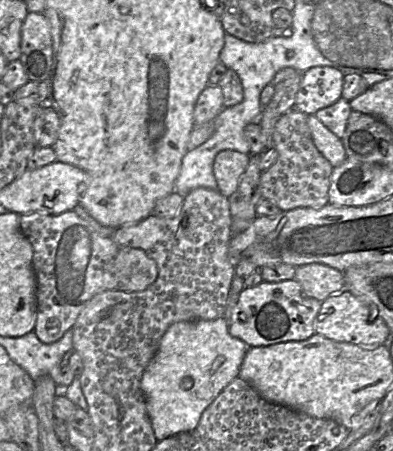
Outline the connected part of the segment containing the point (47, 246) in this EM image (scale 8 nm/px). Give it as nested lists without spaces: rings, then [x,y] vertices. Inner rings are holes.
[[[73,210],[60,214],[31,212],[20,215],[20,229],[33,247],[37,282],[37,319],[34,331],[45,344],[61,339],[73,327],[85,304],[106,290],[143,291],[158,277],[155,260],[144,250],[121,246],[100,235]]]

